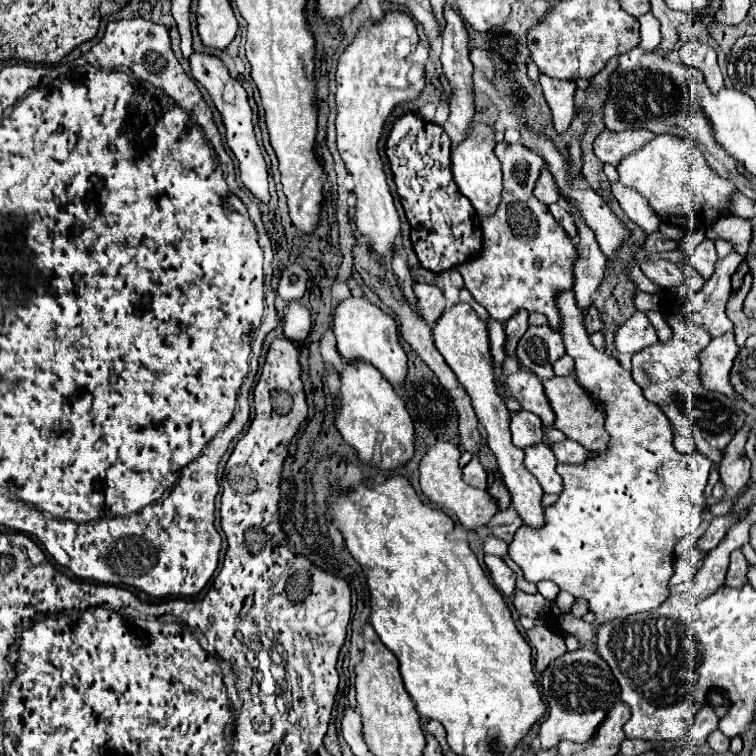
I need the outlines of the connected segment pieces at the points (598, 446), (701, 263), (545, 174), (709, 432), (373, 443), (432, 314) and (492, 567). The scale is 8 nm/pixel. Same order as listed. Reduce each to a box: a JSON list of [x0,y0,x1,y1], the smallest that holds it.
[[544,374,608,452],[690,240,718,278],[534,166,560,204],[632,308,746,466],[336,364,414,470],[414,284,446,324],[484,556,516,596]]

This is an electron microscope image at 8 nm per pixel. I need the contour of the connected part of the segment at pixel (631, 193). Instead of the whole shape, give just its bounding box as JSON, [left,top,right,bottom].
[610,182,660,234]

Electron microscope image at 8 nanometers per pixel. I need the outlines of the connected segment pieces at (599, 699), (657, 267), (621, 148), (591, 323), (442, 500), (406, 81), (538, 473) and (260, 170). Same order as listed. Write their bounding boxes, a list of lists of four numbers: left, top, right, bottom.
[[538,648,620,748],[642,260,684,290],[594,130,656,166],[584,306,604,334],[420,440,498,530],[336,12,426,262],[524,442,562,494],[190,54,270,204]]

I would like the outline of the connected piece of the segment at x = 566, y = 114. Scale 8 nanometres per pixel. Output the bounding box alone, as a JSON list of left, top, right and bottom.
[540,74,576,134]

